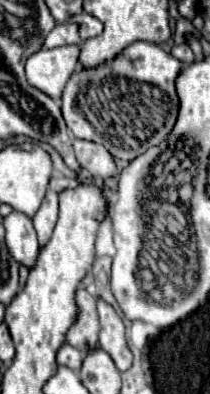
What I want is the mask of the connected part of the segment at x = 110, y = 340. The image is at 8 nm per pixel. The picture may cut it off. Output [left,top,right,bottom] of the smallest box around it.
[97,297,133,371]

